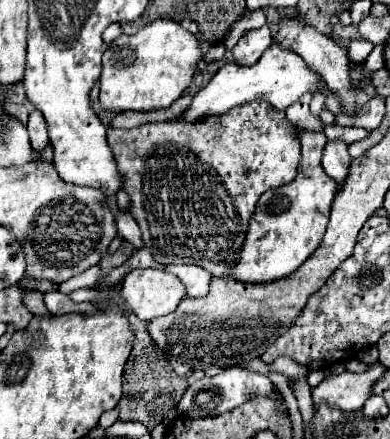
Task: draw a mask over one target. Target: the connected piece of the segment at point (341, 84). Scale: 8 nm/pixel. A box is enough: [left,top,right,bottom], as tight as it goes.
[277,19,355,113]

